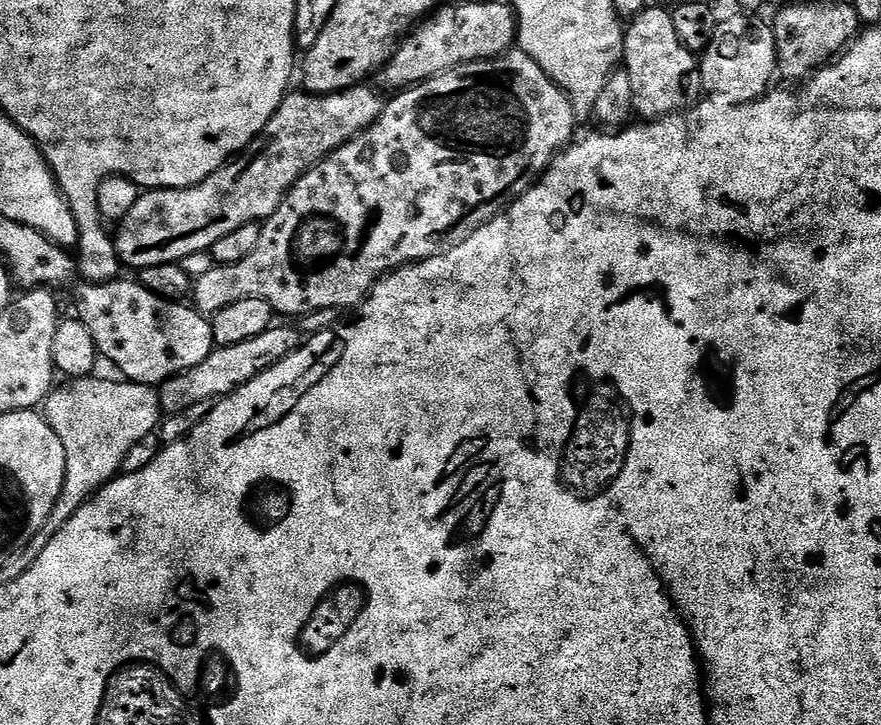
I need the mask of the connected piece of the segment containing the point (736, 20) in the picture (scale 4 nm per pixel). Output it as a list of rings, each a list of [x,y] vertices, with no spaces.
[[[756,14],[728,16],[717,23],[710,46],[698,60],[700,82],[705,93],[733,104],[748,104],[758,100],[773,87],[776,71],[776,43],[771,23],[759,20]]]

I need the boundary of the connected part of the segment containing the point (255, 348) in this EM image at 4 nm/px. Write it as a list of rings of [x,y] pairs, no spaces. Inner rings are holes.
[[[273,326],[262,334],[258,334],[258,338],[250,338],[247,342],[238,342],[238,346],[213,347],[206,362],[198,362],[198,366],[185,372],[179,372],[165,384],[159,385],[160,407],[165,413],[171,414],[190,410],[190,406],[198,406],[198,402],[215,401],[217,398],[229,396],[242,386],[246,386],[246,382],[258,378],[258,374],[270,370],[270,366],[282,362],[282,358],[294,354],[294,350],[298,350],[301,343],[302,333],[299,327],[279,328],[279,326]]]

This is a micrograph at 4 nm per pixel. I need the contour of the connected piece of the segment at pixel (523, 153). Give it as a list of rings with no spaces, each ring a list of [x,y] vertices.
[[[509,50],[503,56],[495,56],[493,60],[460,64],[421,84],[413,84],[410,88],[397,91],[393,96],[396,97],[385,103],[382,114],[366,131],[359,132],[350,142],[324,157],[292,187],[278,210],[274,210],[274,214],[263,221],[262,239],[250,255],[237,264],[216,264],[210,274],[202,274],[202,278],[194,281],[190,289],[190,300],[197,312],[211,318],[218,310],[234,302],[242,302],[242,298],[262,298],[262,302],[269,304],[273,313],[280,315],[281,312],[282,315],[293,318],[305,316],[314,310],[355,309],[368,297],[372,287],[395,268],[430,258],[449,242],[459,241],[462,234],[474,232],[482,225],[489,224],[495,216],[501,215],[509,204],[514,203],[543,176],[556,153],[567,148],[577,135],[578,121],[572,99],[544,73],[534,58],[519,50]]]

